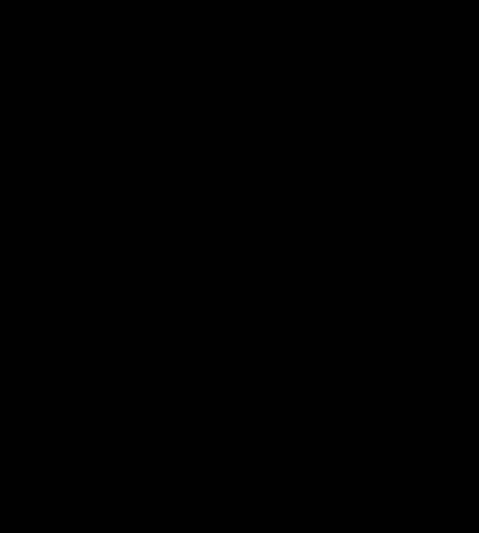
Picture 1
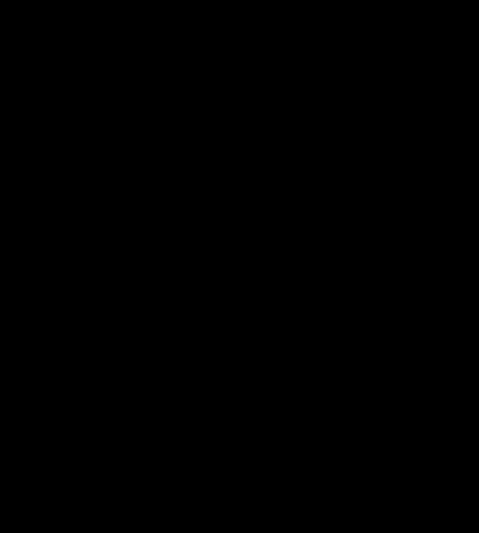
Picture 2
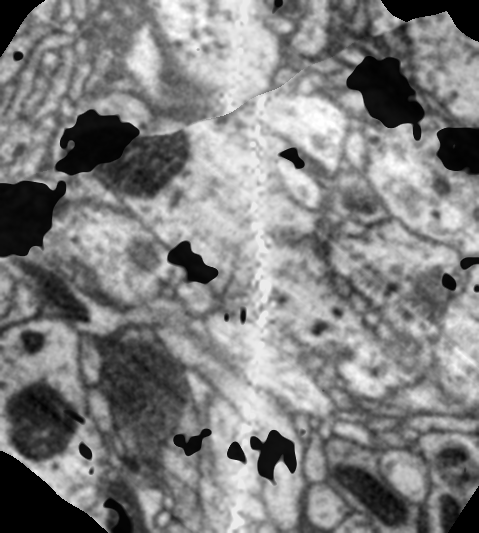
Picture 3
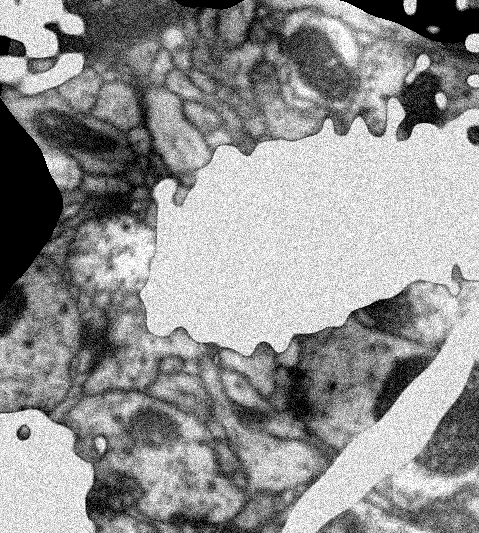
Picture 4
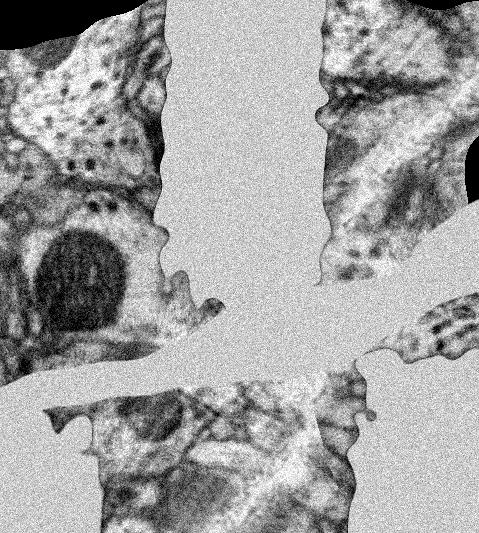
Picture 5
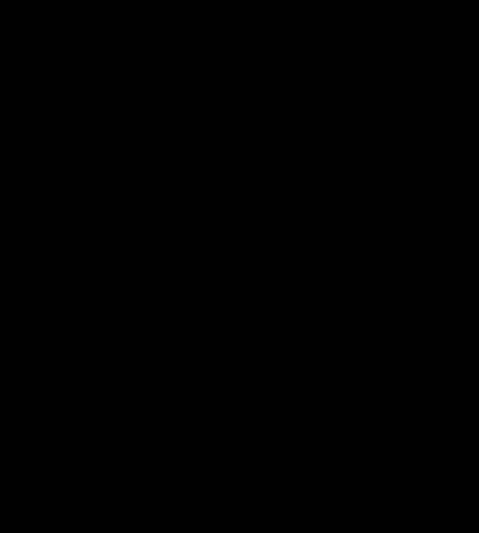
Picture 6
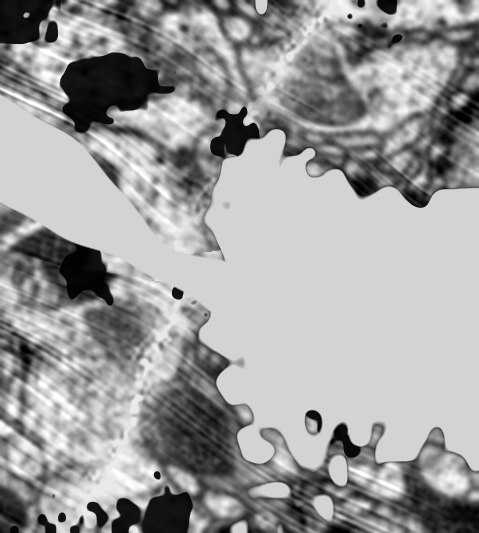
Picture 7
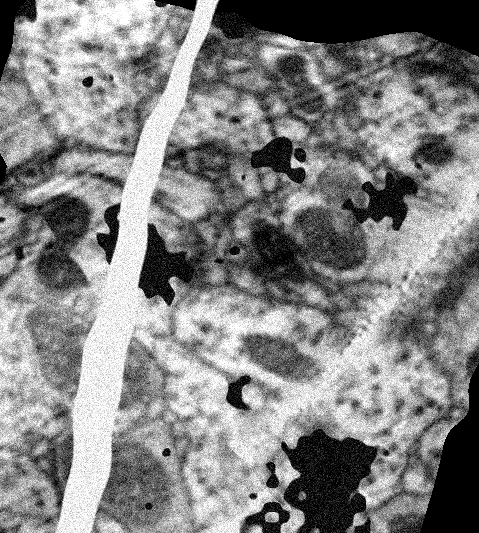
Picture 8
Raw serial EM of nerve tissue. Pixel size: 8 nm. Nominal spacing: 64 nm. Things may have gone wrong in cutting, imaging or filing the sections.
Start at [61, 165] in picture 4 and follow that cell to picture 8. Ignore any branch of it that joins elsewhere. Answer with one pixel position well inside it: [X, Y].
[416, 480]

